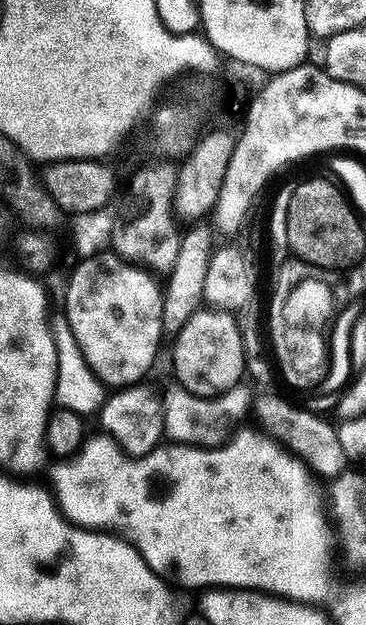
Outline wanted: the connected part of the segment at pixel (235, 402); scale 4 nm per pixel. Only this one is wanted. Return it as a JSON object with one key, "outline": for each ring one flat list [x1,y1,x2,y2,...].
{"outline":[[172,385,162,395,164,413,164,435,173,444,189,447,219,447,228,442,237,430,240,418,250,411,250,395,244,392,243,386,235,387,225,395,216,395,212,399,204,399,200,395,192,395,184,387]]}

